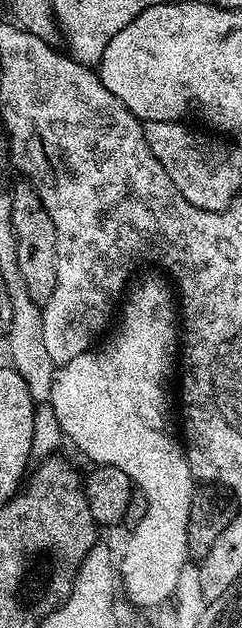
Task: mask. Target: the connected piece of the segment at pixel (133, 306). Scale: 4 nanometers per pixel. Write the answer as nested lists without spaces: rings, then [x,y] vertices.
[[[147,274],[135,287],[130,287],[131,295],[127,298],[127,303],[123,306],[123,319],[119,322],[119,327],[115,330],[115,338],[111,338],[107,343],[96,345],[94,348],[81,352],[81,356],[76,356],[75,359],[62,363],[56,369],[55,379],[53,380],[53,392],[51,393],[51,401],[49,405],[53,408],[53,412],[57,412],[57,420],[61,424],[63,433],[68,443],[72,442],[85,457],[91,461],[91,464],[100,466],[119,466],[121,472],[125,472],[131,477],[132,483],[138,489],[144,492],[152,492],[155,490],[155,495],[152,493],[147,499],[147,511],[131,533],[131,547],[123,554],[123,562],[121,558],[121,586],[127,589],[127,594],[139,606],[159,606],[166,598],[170,599],[174,595],[177,588],[177,578],[179,577],[183,566],[189,562],[187,552],[187,529],[189,528],[189,512],[191,505],[195,499],[195,491],[197,489],[197,479],[195,473],[189,468],[187,463],[187,455],[184,447],[178,441],[175,442],[166,434],[163,429],[167,426],[167,373],[171,370],[171,357],[176,357],[177,343],[181,338],[181,330],[177,325],[177,294],[173,289],[172,283],[166,277],[158,278],[155,274]]]

